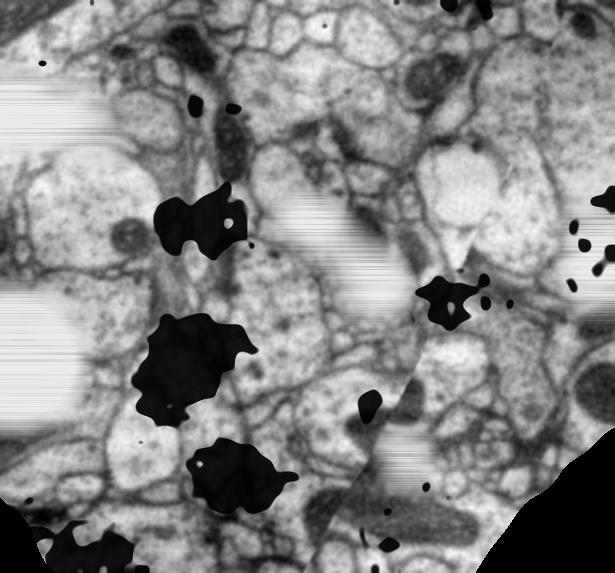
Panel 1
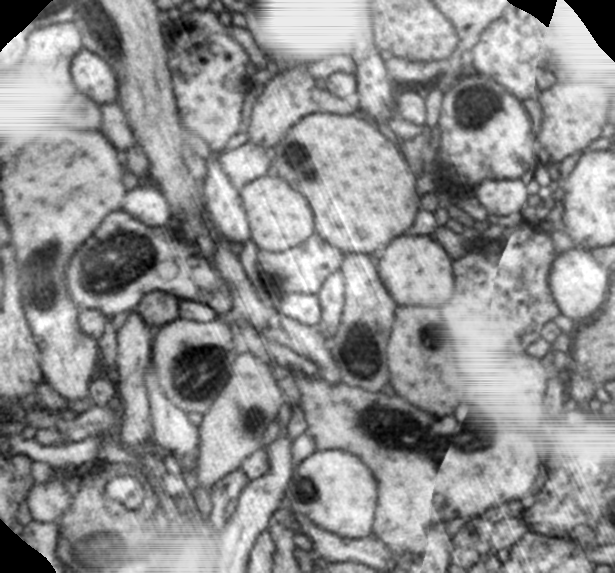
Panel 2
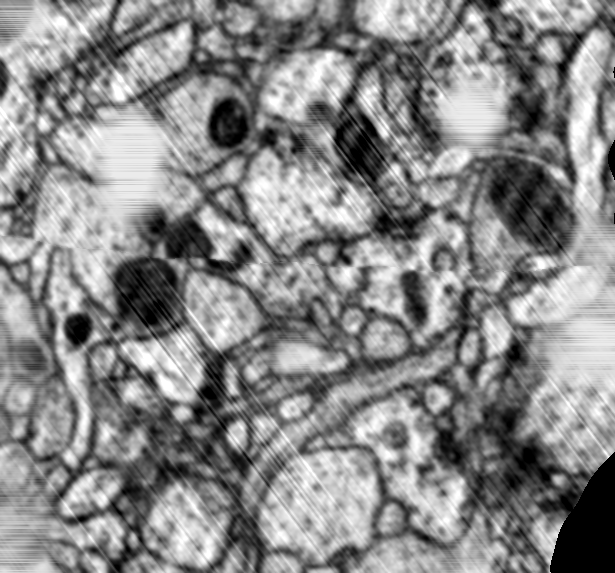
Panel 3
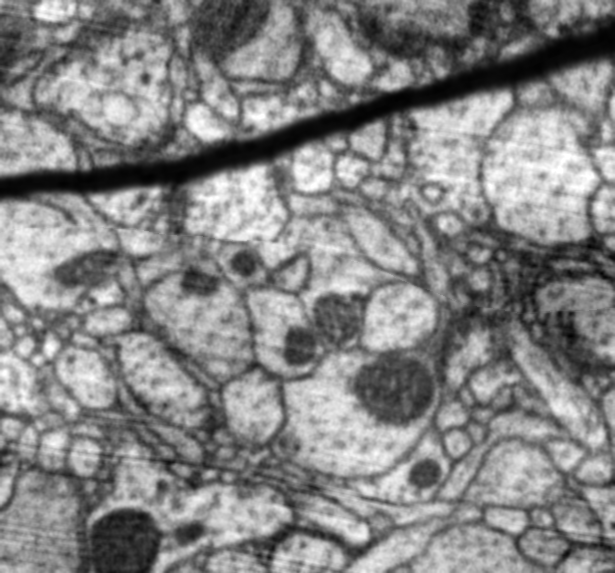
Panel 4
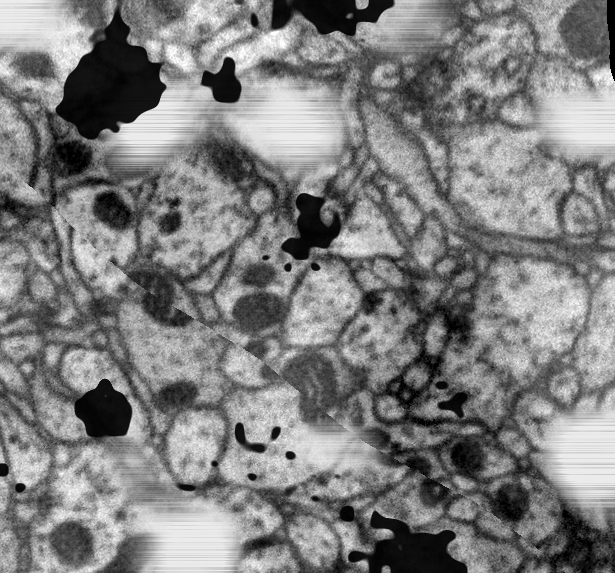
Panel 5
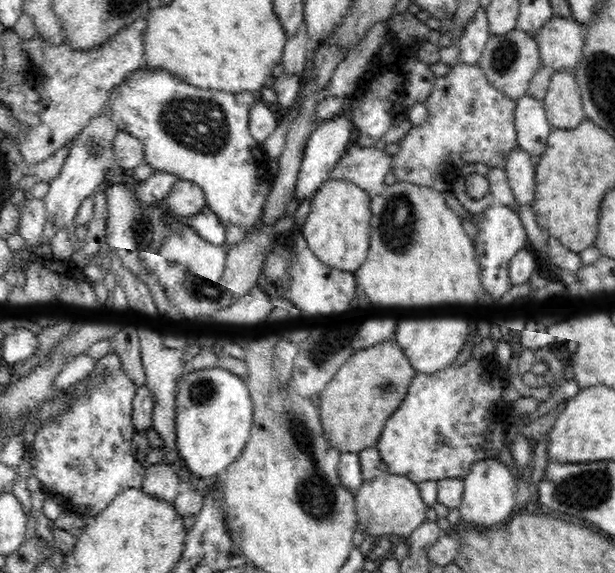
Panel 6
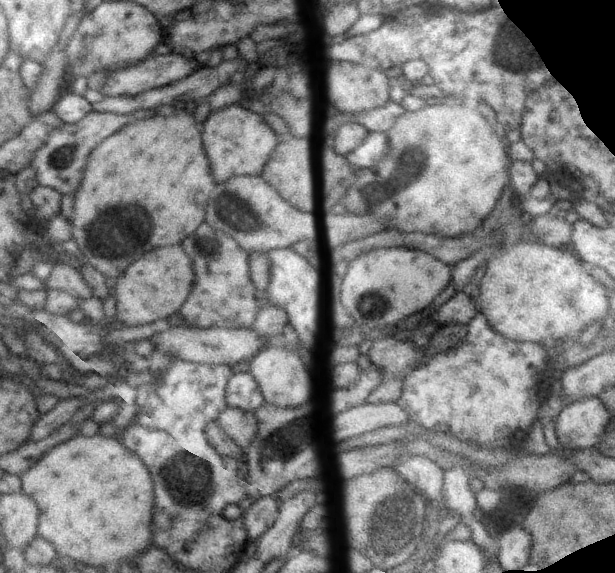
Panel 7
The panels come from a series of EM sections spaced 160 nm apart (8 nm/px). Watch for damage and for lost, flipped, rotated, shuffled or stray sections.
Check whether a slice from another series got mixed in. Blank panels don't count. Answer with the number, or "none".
1

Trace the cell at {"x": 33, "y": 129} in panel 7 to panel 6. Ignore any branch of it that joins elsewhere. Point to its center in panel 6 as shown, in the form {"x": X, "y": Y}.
{"x": 521, "y": 176}

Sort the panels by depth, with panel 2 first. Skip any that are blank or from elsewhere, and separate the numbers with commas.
2, 6, 7, 4, 3, 5

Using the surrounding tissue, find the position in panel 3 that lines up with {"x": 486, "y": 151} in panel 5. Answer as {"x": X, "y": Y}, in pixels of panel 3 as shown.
{"x": 346, "y": 489}

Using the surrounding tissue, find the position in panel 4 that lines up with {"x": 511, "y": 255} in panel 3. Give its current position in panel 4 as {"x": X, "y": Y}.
{"x": 279, "y": 37}

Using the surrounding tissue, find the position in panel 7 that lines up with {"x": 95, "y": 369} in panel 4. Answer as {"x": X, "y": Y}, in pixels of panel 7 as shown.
{"x": 342, "y": 88}

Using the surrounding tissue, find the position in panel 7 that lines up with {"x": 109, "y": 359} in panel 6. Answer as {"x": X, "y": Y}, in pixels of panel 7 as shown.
{"x": 399, "y": 412}

